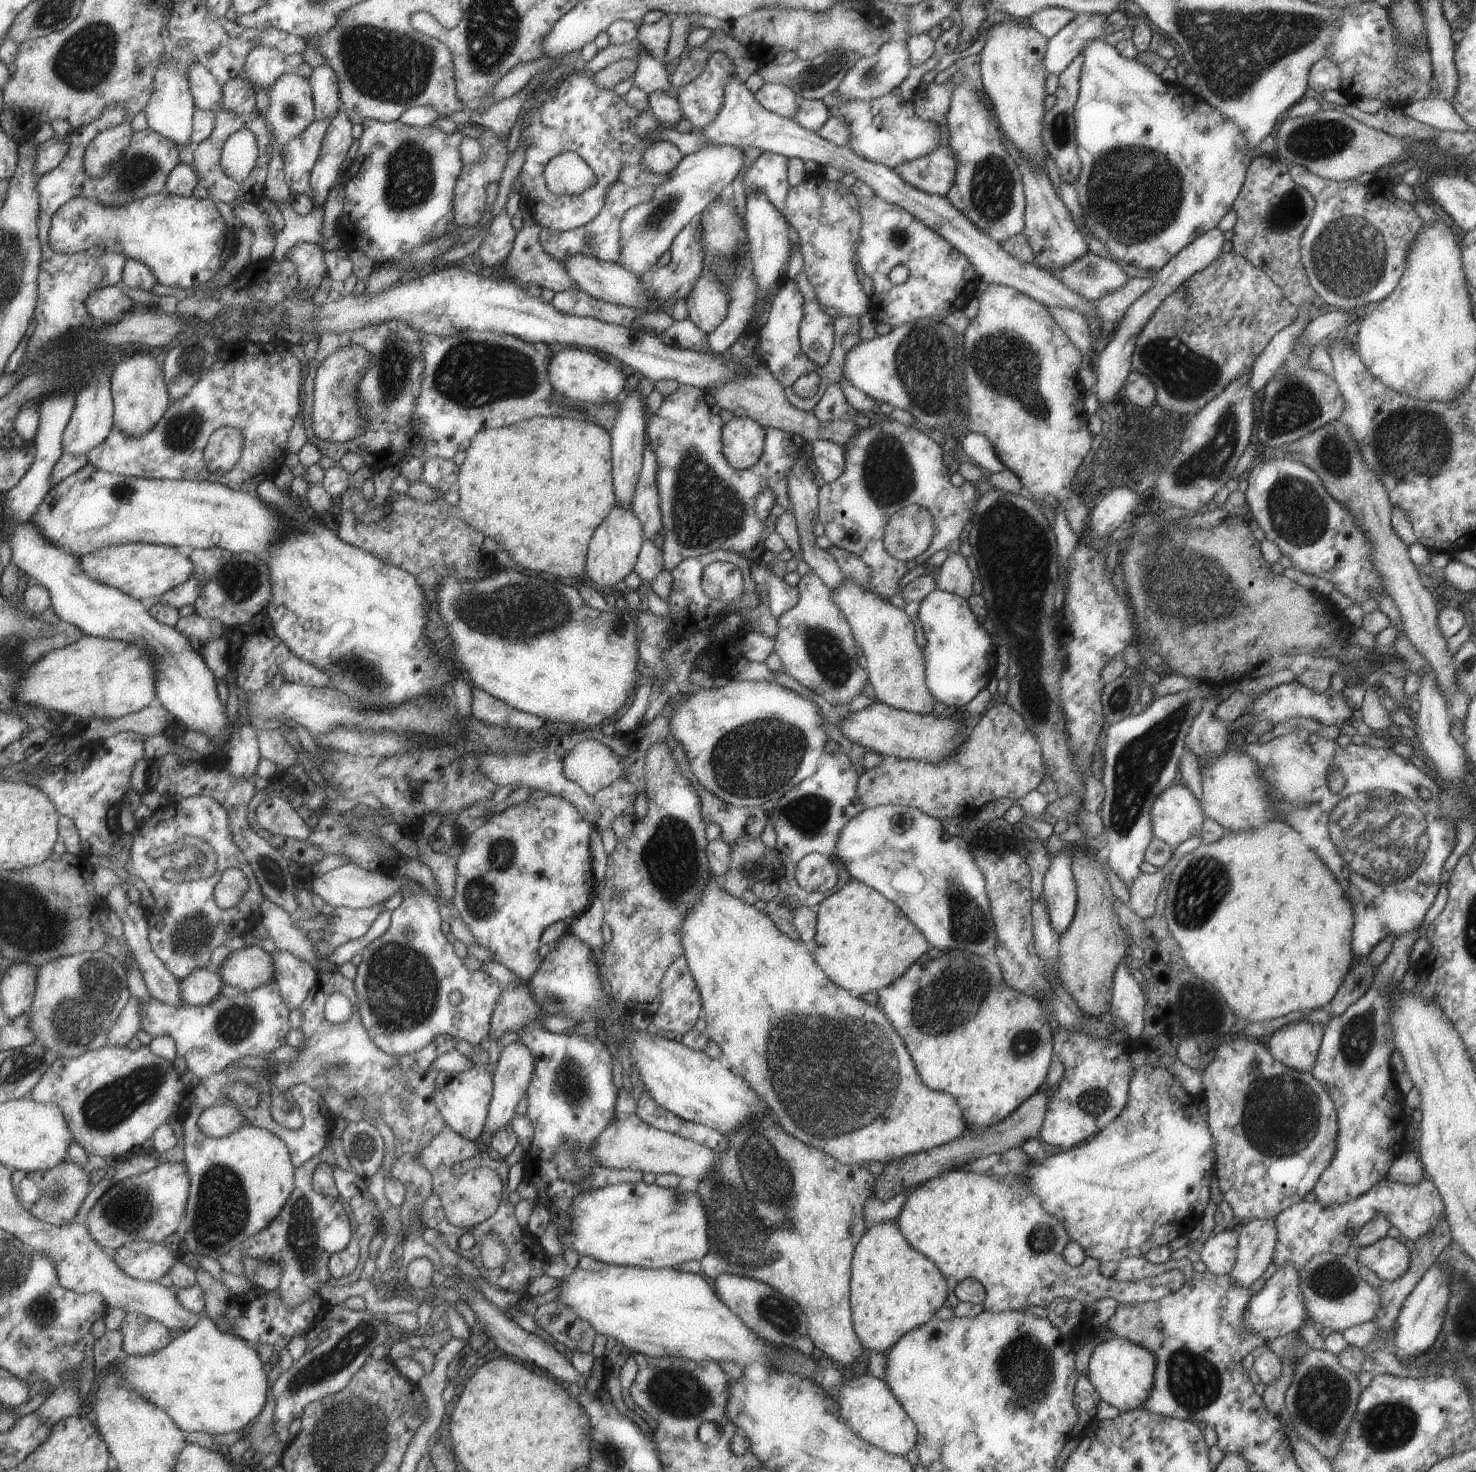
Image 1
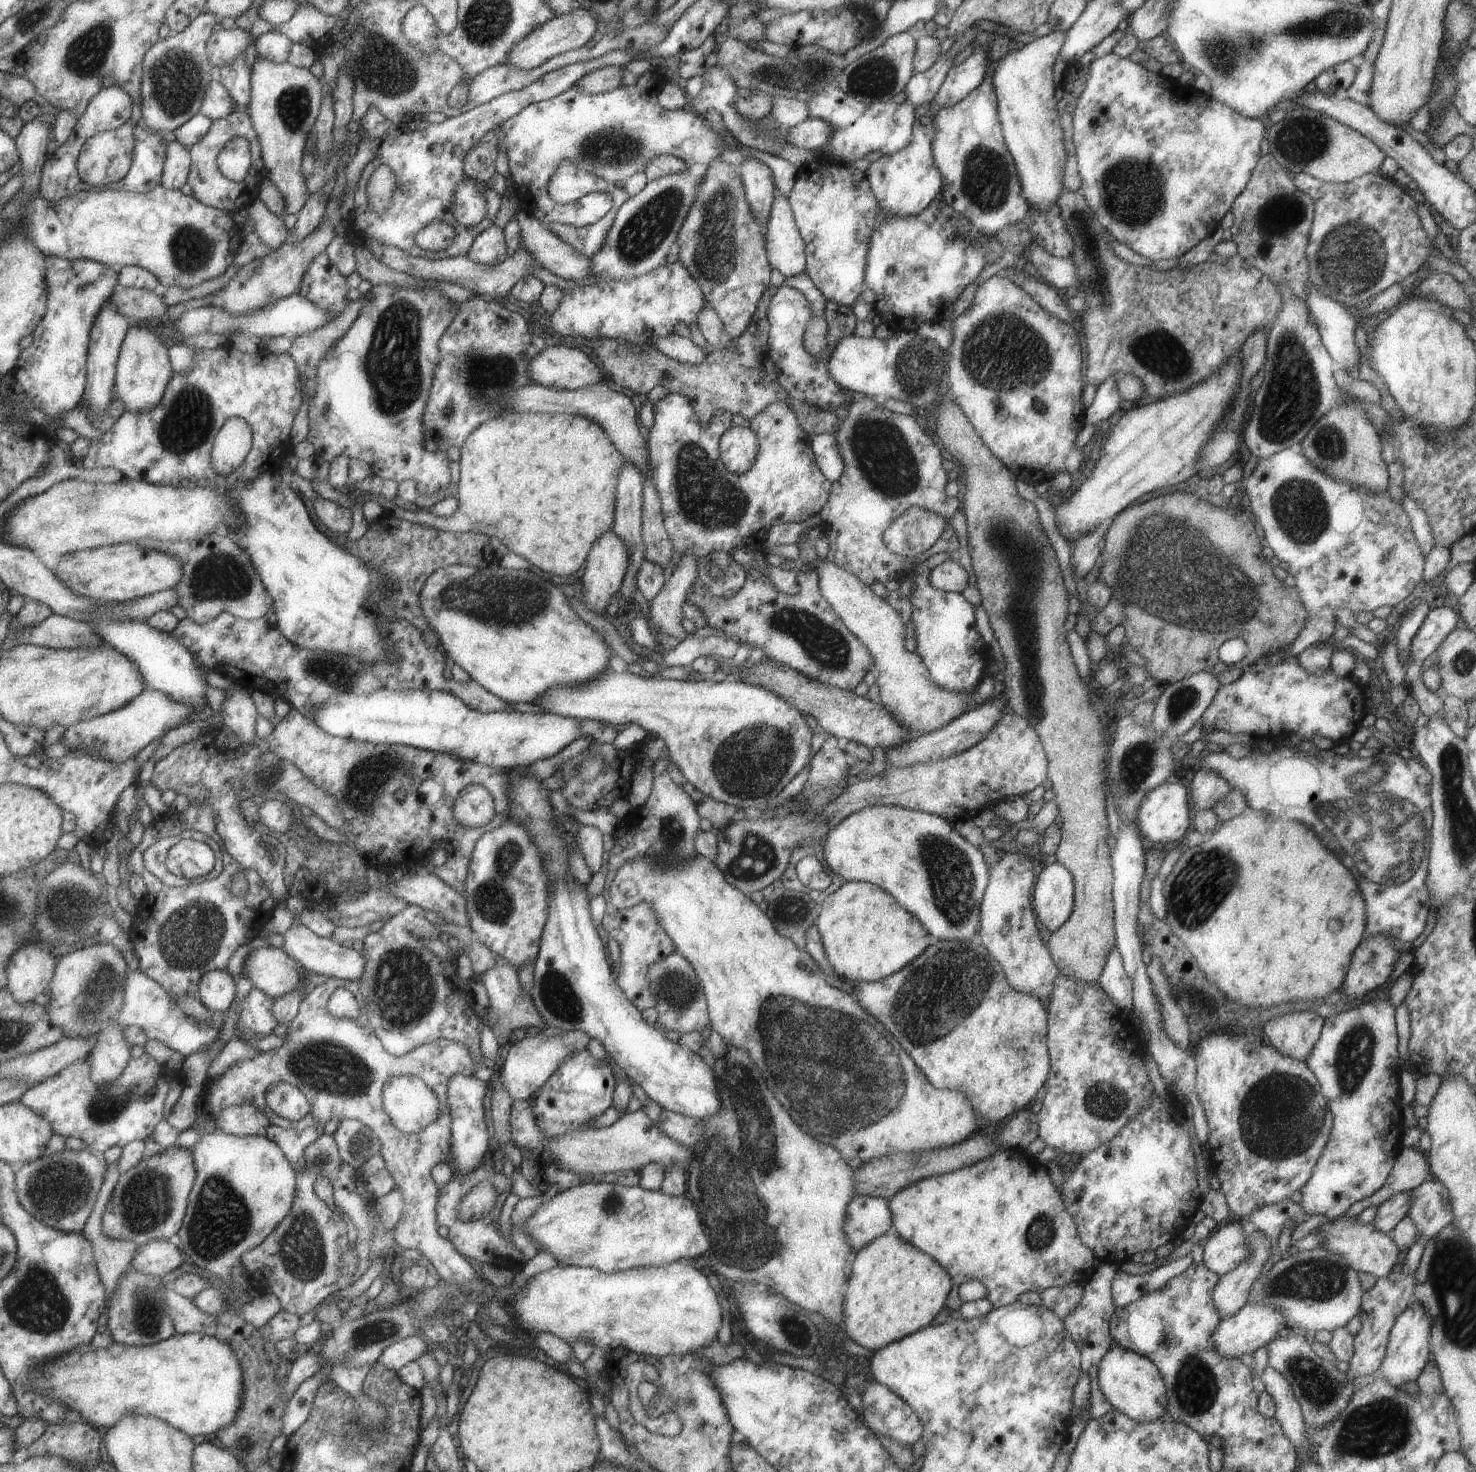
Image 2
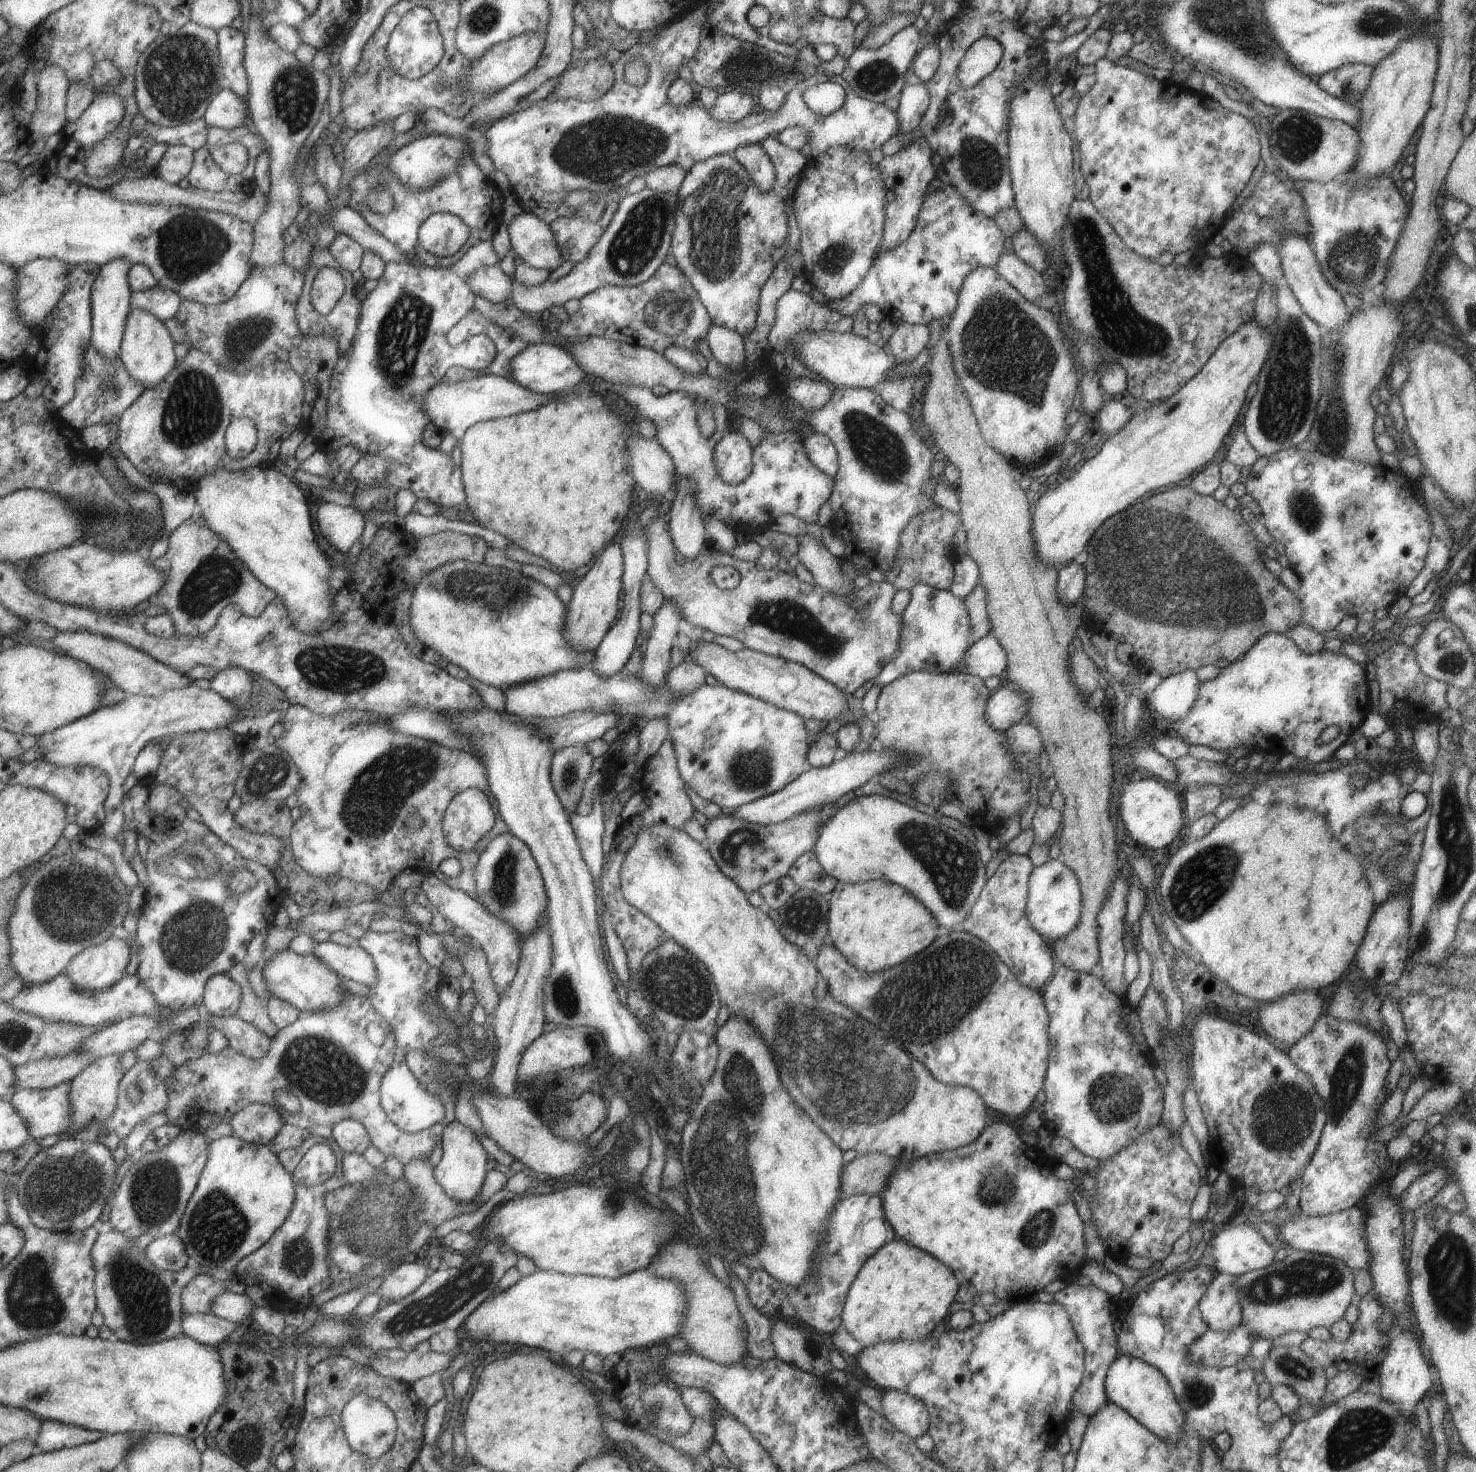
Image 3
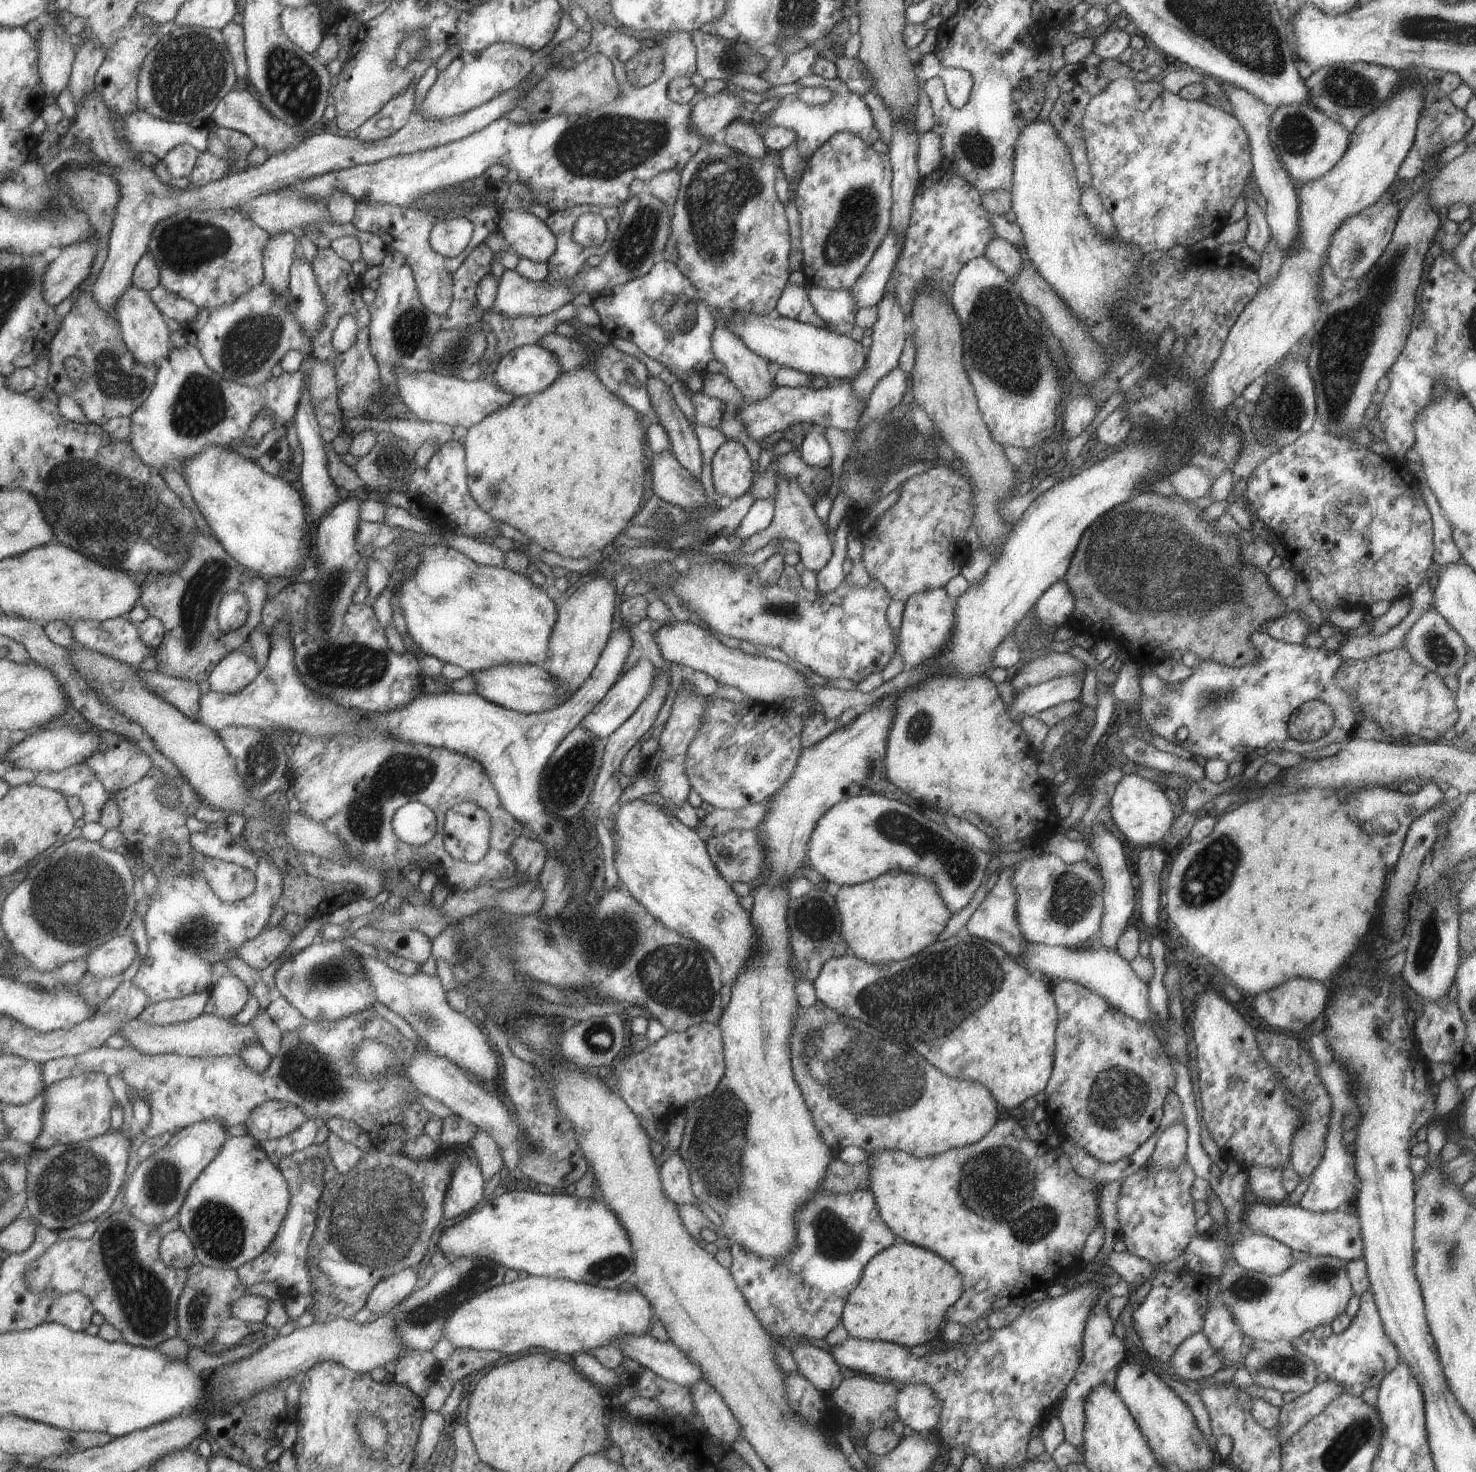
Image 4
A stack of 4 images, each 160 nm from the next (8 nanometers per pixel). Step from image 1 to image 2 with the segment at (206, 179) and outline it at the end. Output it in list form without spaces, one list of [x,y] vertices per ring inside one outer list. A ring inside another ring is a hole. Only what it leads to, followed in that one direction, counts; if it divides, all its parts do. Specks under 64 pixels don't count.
[[[234,108],[226,117],[212,121],[207,134],[198,143],[190,146],[189,151],[190,170],[186,182],[191,187],[192,195],[198,201],[201,201],[201,204],[232,214],[235,211],[241,210],[243,207],[247,208],[258,198],[259,183],[266,176],[266,170],[264,162],[261,160],[260,144],[247,110]],[[234,136],[246,138],[250,146],[250,167],[247,174],[243,177],[243,180],[240,181],[230,181],[228,178],[225,178],[219,172],[216,165],[217,154],[219,154],[223,145],[229,142]]]

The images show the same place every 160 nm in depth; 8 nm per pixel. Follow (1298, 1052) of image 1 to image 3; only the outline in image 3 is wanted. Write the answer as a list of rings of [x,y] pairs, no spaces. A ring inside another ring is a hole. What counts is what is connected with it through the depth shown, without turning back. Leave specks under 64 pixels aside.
[[[1250,801],[1244,806],[1238,806],[1233,812],[1217,821],[1217,824],[1205,835],[1198,839],[1189,839],[1178,848],[1155,883],[1157,903],[1163,908],[1164,915],[1171,919],[1182,938],[1191,946],[1196,957],[1217,978],[1240,995],[1257,1001],[1257,1016],[1259,1024],[1274,1043],[1284,1050],[1298,1041],[1312,1027],[1319,1018],[1323,1008],[1324,993],[1333,988],[1351,969],[1355,953],[1364,937],[1367,925],[1376,904],[1372,897],[1372,890],[1367,879],[1361,874],[1359,863],[1347,848],[1339,844],[1336,831],[1329,828],[1326,818],[1313,810],[1301,810],[1291,814],[1291,810],[1281,803],[1260,805]]]

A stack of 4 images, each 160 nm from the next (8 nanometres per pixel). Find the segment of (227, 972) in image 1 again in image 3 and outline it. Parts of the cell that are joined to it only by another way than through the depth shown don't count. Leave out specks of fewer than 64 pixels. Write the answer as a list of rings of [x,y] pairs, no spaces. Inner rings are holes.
[[[285,949],[260,964],[271,996],[288,1002],[300,1011],[324,1011],[337,1006],[347,992],[341,986],[342,978],[313,953],[298,955]]]

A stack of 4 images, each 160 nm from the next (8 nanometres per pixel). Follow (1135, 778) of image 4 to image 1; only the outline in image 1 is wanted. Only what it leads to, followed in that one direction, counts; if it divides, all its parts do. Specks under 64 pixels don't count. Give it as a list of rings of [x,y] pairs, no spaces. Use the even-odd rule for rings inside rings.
[[[1180,780],[1164,788],[1150,810],[1153,837],[1174,848],[1186,838],[1198,835],[1204,818],[1200,802]]]

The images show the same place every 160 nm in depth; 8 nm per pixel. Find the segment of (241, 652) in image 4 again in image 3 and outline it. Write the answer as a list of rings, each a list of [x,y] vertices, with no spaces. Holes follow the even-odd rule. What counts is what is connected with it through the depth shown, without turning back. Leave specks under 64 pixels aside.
[[[235,665],[216,671],[209,686],[242,710],[250,703],[253,682],[252,673]]]

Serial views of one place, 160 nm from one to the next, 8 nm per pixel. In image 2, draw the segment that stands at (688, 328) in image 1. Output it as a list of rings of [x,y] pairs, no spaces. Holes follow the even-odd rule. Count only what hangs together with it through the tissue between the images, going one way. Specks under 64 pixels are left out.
[[[671,333],[666,337],[658,337],[653,346],[666,354],[669,358],[680,363],[698,365],[706,357],[703,349],[699,348],[691,339]]]

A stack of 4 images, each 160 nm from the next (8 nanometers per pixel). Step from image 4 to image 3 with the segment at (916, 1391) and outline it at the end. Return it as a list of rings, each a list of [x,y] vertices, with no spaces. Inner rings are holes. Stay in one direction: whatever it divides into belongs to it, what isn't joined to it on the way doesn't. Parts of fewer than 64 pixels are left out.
[[[891,1388],[882,1392],[881,1407],[881,1415],[912,1439],[928,1429],[927,1407],[916,1396]]]

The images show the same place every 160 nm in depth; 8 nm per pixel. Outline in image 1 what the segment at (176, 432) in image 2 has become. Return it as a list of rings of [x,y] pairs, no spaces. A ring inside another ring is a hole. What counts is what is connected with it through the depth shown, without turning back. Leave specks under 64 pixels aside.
[[[252,343],[227,344],[219,346],[217,354],[225,360],[215,360],[209,370],[199,378],[193,386],[177,400],[170,401],[161,419],[152,429],[146,430],[144,435],[130,437],[119,427],[113,427],[111,434],[89,452],[87,460],[101,472],[115,475],[134,476],[142,479],[169,479],[182,481],[207,481],[228,486],[236,491],[252,493],[252,490],[262,480],[273,480],[283,466],[286,455],[286,440],[289,429],[294,423],[295,416],[300,411],[299,390],[301,390],[301,365],[299,359],[281,344]],[[229,425],[242,432],[242,444],[239,460],[225,474],[216,475],[207,470],[204,461],[204,446],[209,435],[219,427]]]

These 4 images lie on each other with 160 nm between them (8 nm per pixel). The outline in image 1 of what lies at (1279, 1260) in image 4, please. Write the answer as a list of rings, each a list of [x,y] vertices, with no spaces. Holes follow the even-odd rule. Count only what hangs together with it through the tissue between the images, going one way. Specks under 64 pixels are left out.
[[[1227,1228],[1226,1230],[1218,1233],[1216,1236],[1210,1236],[1199,1248],[1200,1260],[1206,1266],[1206,1270],[1212,1275],[1225,1276],[1231,1268],[1233,1268],[1238,1243],[1238,1238],[1235,1238],[1235,1234],[1233,1234],[1235,1231],[1237,1233],[1237,1229],[1230,1231]]]

